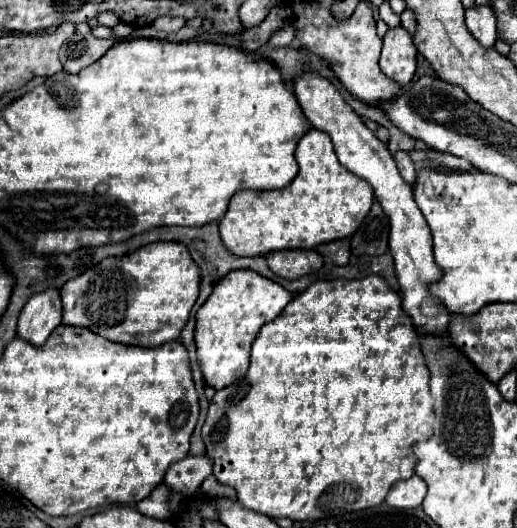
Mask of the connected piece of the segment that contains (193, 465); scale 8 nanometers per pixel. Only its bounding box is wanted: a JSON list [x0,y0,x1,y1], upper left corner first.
[164,455,212,497]

